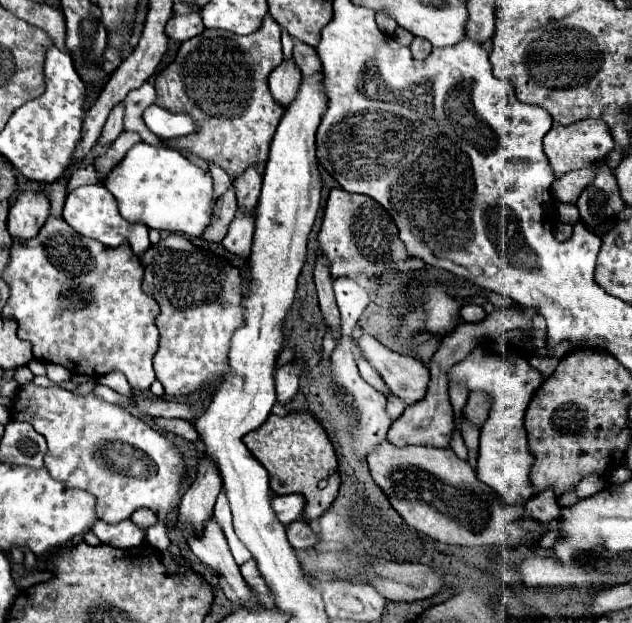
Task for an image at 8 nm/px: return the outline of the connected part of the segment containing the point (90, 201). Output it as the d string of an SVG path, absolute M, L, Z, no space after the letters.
M91 184L91 186L81 186L81 188L75 188L73 192L67 194L67 200L65 200L65 206L63 206L63 220L75 230L79 232L81 236L87 236L87 238L93 238L93 240L99 240L103 246L107 248L117 248L121 244L129 244L131 250L141 256L149 246L149 236L147 236L147 226L141 226L141 224L131 224L127 222L121 214L119 214L119 206L117 206L117 200L113 198L113 194L109 190L105 190L105 186L97 186L97 184Z

